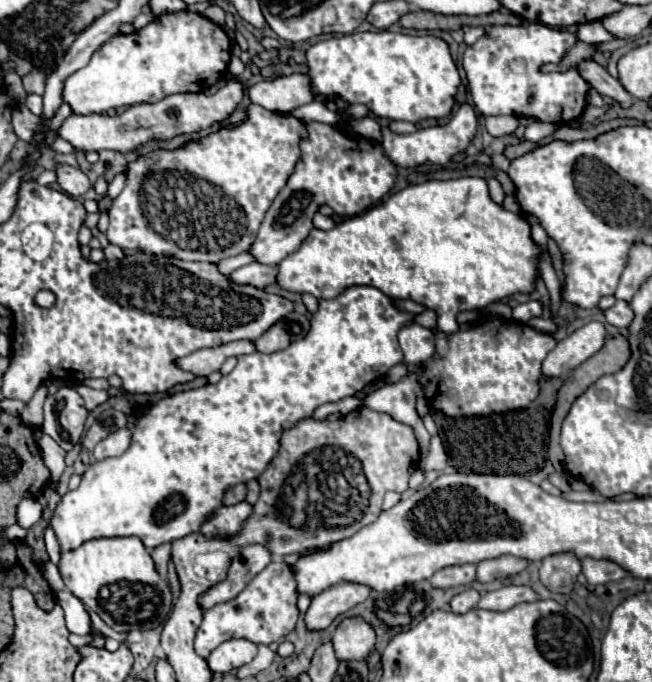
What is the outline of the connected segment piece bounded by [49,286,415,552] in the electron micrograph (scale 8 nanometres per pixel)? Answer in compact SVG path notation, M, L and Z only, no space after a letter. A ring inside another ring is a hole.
M351 286L331 300L321 300L319 310L311 318L311 328L303 340L293 342L285 350L273 354L247 354L237 358L237 366L217 384L187 390L159 400L143 414L131 436L131 446L117 458L105 458L89 466L81 476L81 484L69 490L57 504L51 528L63 552L79 548L93 538L137 536L145 548L183 538L197 532L203 518L221 506L225 488L257 478L267 462L279 452L279 434L303 418L311 418L313 410L327 402L361 392L365 386L383 378L395 364L403 362L397 332L413 324L415 314L403 312L395 302L373 286Z

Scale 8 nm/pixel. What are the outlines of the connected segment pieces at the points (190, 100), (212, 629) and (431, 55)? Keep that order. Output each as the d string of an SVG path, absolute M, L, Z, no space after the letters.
M229 80L221 90L207 96L205 92L183 92L183 94L171 94L159 102L147 104L135 104L129 110L125 110L121 116L111 118L107 114L89 114L89 116L77 116L71 114L61 128L57 130L57 136L67 140L75 150L119 150L129 152L137 146L145 144L149 138L155 140L167 140L177 134L193 134L199 130L209 128L215 122L225 120L235 106L243 98L243 86L241 82Z
M271 562L235 600L213 606L203 614L203 622L195 634L195 652L207 660L209 654L227 638L251 638L255 644L281 642L295 628L297 616L299 610L291 568L285 562Z
M381 30L319 40L307 50L307 64L313 94L339 96L343 102L367 106L377 118L405 122L447 116L461 82L449 46L429 34L411 36Z

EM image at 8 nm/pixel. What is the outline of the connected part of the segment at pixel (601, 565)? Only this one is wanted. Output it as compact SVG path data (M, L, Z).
M583 558L581 572L585 574L589 584L607 584L611 580L621 580L627 576L627 572L621 566L617 566L615 562L595 560L595 558Z

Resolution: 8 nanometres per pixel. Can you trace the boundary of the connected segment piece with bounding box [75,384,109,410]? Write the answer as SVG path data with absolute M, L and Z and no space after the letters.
M83 384L75 386L75 390L77 390L77 392L81 394L81 398L85 400L85 406L87 406L87 410L93 410L95 406L103 404L103 402L109 398L109 394L107 394L105 390L93 390L93 388L89 388L89 386L83 386Z

